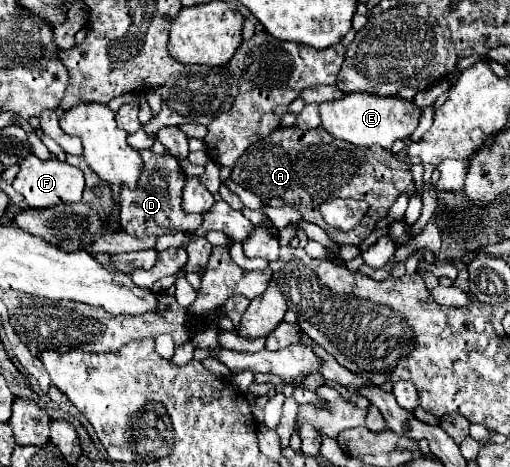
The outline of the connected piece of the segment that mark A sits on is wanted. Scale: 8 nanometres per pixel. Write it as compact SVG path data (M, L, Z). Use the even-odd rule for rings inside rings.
M295 126L289 128L277 128L277 132L271 132L269 136L265 136L263 140L251 144L251 148L247 148L247 152L241 154L241 158L237 160L237 164L233 166L231 172L231 180L235 184L239 184L241 188L257 194L265 204L279 208L279 206L289 206L295 208L297 212L301 212L305 222L313 222L317 226L321 226L327 236L337 242L337 244L361 244L375 228L375 222L383 216L389 214L389 208L393 206L393 202L397 200L397 196L401 192L409 192L411 196L415 194L415 184L411 178L411 170L409 170L409 162L407 160L399 160L395 158L389 150L379 148L379 146L353 146L347 144L343 140L337 140L333 136L329 136L329 132L325 132L321 126L315 130L299 130ZM327 198L353 198L353 200L365 200L369 204L367 214L363 216L363 220L359 222L359 228L353 228L349 232L345 232L345 238L339 238L339 230L331 228L325 224L325 220L321 218L319 212L319 204Z

